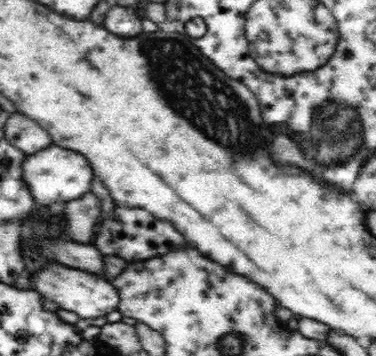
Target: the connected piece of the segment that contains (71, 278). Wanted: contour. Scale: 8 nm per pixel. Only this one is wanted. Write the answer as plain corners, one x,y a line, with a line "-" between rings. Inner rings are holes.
48,264
38,274
30,278
31,288
51,300
64,310
78,314
82,319
97,319
106,317
119,307
119,294
115,286
109,283
106,277
76,270
63,264

